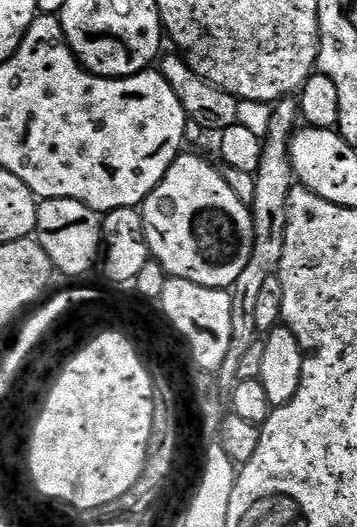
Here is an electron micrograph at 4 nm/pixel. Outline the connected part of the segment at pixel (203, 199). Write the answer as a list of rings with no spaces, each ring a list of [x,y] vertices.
[[[178,155],[171,169],[167,169],[163,181],[159,181],[157,188],[145,198],[139,210],[150,256],[162,266],[168,278],[195,281],[195,285],[224,291],[232,289],[247,261],[251,261],[253,212],[250,204],[235,197],[235,189],[231,189],[222,168],[214,163],[208,163],[201,155]]]

